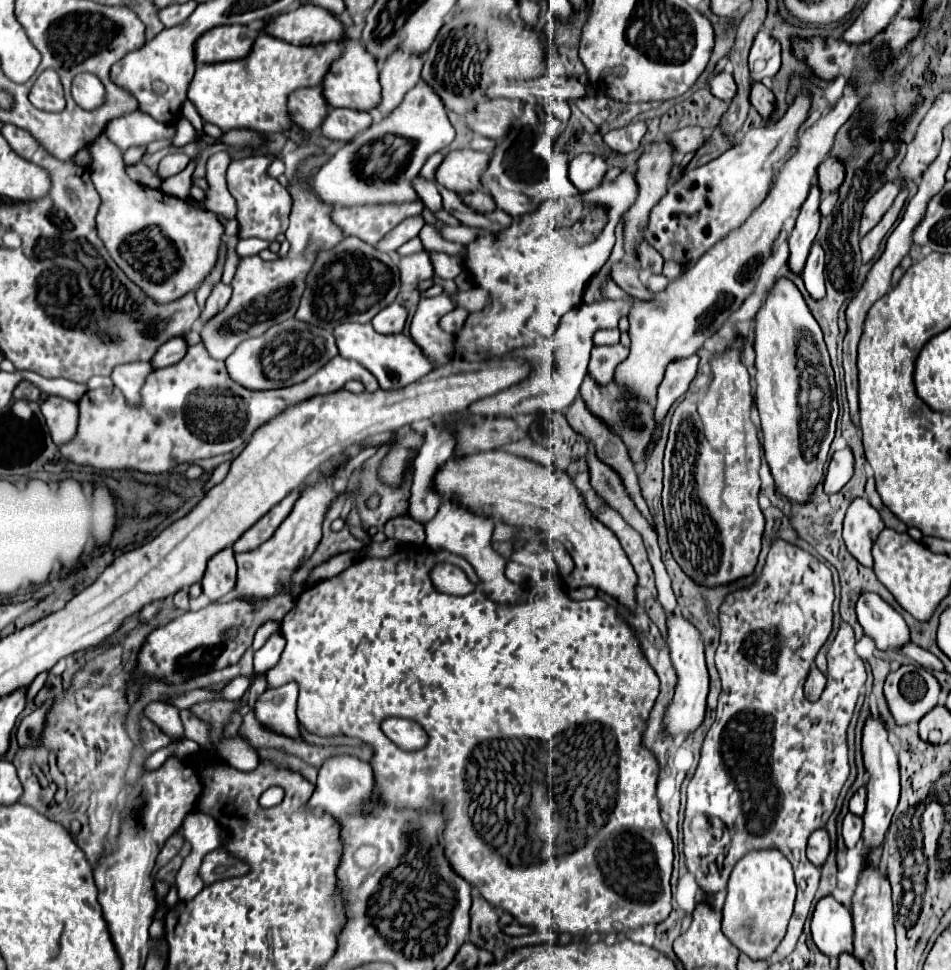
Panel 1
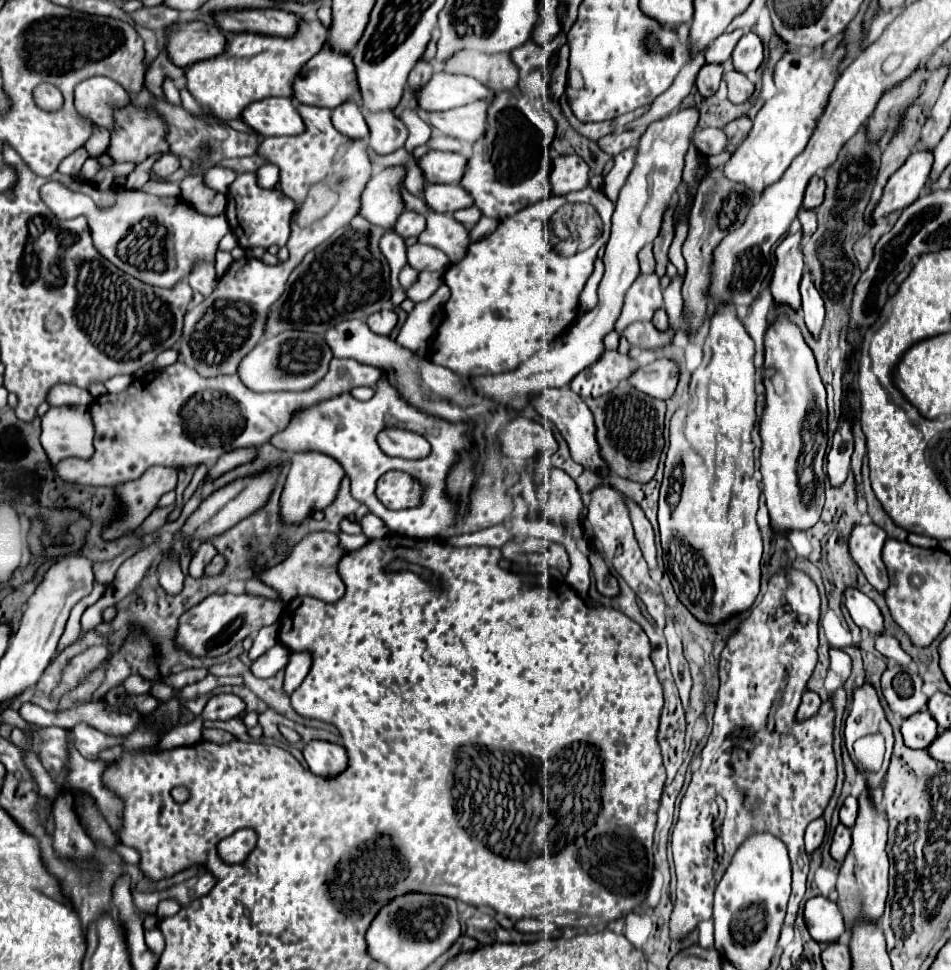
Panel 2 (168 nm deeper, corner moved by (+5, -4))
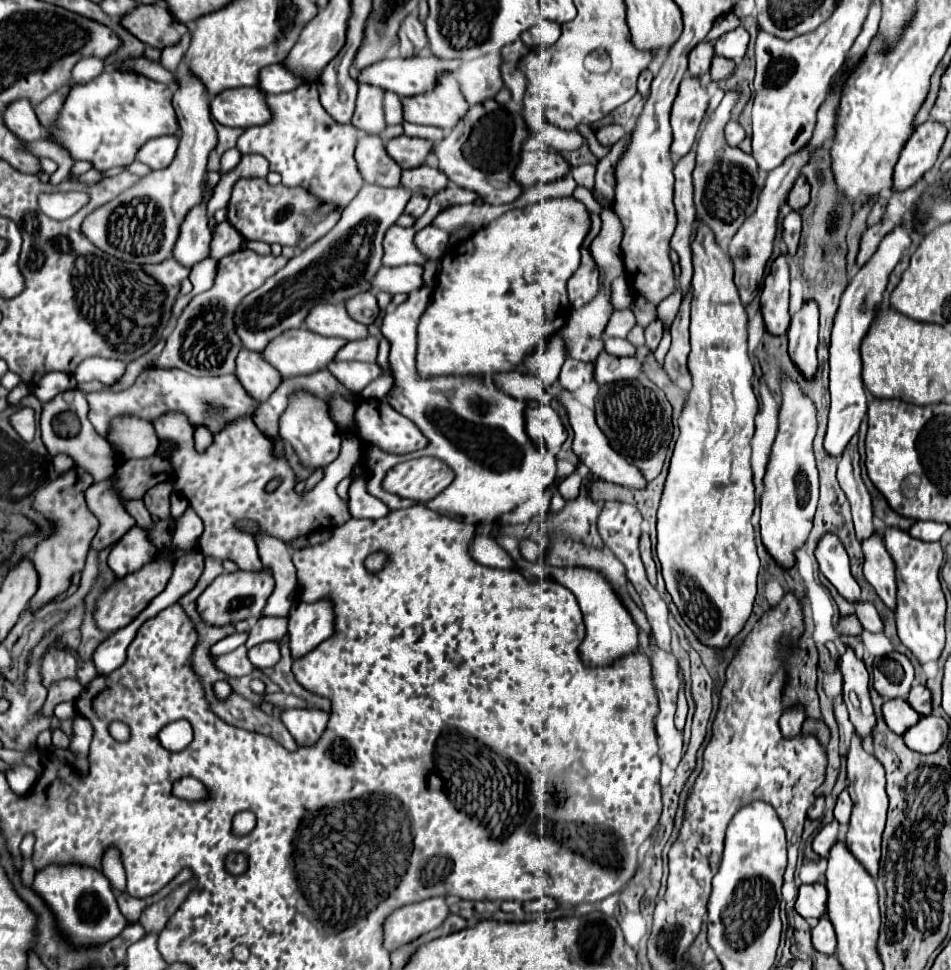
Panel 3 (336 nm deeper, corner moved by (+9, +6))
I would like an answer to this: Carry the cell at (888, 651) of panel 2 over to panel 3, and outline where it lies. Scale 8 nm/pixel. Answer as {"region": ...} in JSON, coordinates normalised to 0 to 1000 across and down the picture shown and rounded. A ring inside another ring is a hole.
{"region":[[[903,619],[897,625],[899,625],[899,633],[901,633],[901,637],[903,637],[903,641],[905,641],[905,645],[910,649],[928,652],[928,641],[926,641],[926,637],[924,637],[924,633],[922,633],[922,629],[920,629],[920,625],[916,621]]]}

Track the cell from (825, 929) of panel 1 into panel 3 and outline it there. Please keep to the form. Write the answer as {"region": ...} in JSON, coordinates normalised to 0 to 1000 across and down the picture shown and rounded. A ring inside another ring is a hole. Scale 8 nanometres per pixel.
{"region":[[[857,909],[857,911],[842,911],[840,913],[840,924],[838,924],[838,930],[836,930],[836,938],[853,948],[861,948],[863,944],[868,944],[868,930],[870,928],[870,918],[863,909]]]}

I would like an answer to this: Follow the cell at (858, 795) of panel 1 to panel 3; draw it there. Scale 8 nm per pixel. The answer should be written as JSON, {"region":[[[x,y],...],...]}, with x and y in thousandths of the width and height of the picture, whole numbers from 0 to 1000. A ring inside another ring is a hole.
{"region":[[[886,814],[880,823],[880,829],[878,829],[878,845],[882,849],[893,849],[893,841],[895,841],[895,833],[897,833],[897,827],[893,823],[893,816]]]}

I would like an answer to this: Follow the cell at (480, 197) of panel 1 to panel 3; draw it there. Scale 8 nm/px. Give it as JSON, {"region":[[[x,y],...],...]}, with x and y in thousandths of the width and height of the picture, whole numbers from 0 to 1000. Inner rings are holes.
{"region":[[[438,171],[434,175],[424,175],[422,179],[422,192],[430,194],[432,198],[436,200],[443,200],[443,202],[457,202],[462,196],[466,196],[470,192],[470,184],[468,179],[462,177],[462,173],[457,171]]]}

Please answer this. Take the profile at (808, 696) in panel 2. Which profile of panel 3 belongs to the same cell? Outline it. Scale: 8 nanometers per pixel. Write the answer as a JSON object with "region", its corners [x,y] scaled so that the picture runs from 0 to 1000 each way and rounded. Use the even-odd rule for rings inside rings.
{"region":[[[832,730],[819,740],[819,753],[825,761],[834,761],[842,755],[842,746],[846,742],[844,730]]]}

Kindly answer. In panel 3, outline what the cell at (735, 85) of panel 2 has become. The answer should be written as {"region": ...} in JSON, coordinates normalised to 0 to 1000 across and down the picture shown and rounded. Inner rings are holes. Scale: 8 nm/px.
{"region":[[[752,56],[746,74],[748,74],[748,80],[750,80],[752,85],[756,85],[756,82],[764,80],[764,78],[769,76],[771,70],[773,70],[773,64],[771,64],[771,62],[767,62],[767,60],[758,60],[758,58]]]}

